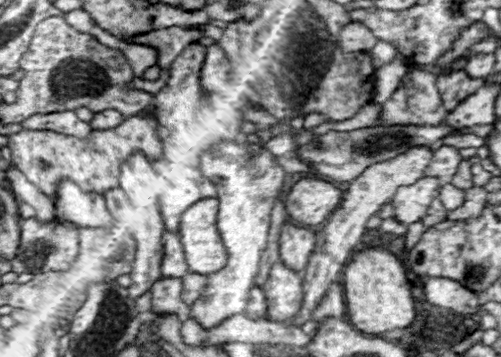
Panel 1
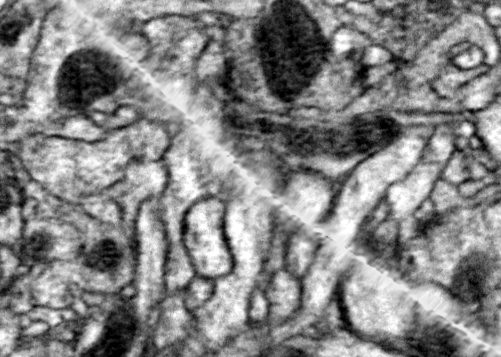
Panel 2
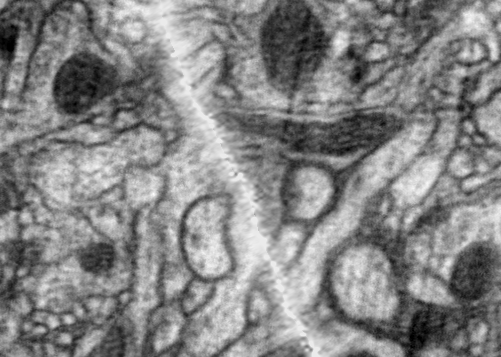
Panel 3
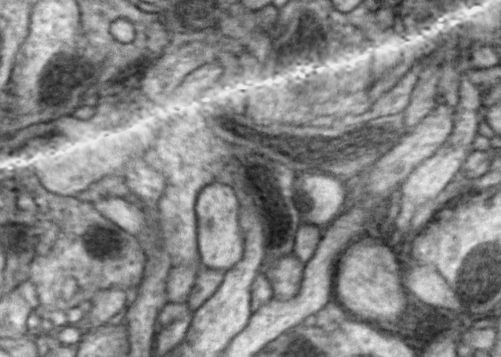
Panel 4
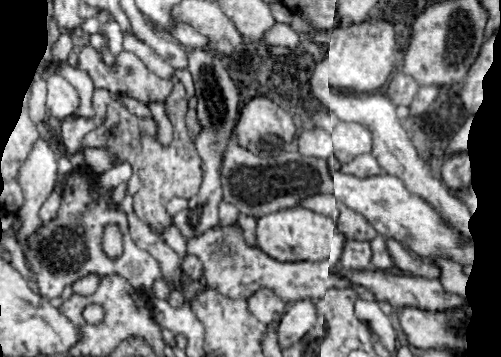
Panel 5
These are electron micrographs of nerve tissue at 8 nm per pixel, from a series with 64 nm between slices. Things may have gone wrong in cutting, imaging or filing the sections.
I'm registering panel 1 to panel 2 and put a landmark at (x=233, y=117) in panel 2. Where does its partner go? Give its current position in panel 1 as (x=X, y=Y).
(x=240, y=123)

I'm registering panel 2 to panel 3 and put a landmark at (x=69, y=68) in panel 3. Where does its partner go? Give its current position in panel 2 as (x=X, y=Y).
(x=70, y=64)

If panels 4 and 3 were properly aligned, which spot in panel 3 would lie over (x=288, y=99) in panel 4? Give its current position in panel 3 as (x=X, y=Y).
(x=280, y=89)

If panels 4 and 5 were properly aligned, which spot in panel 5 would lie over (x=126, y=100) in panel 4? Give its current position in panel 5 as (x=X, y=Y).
(x=168, y=301)

